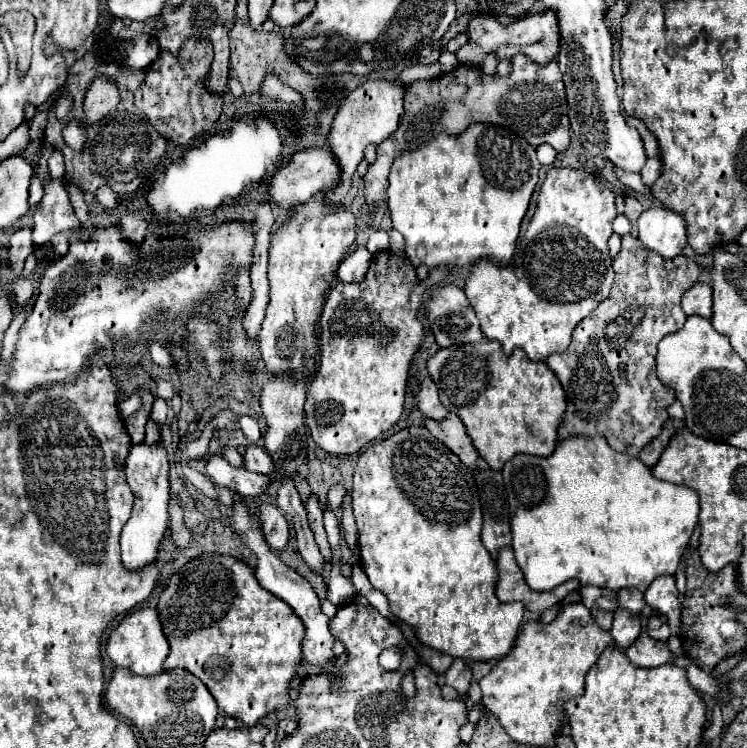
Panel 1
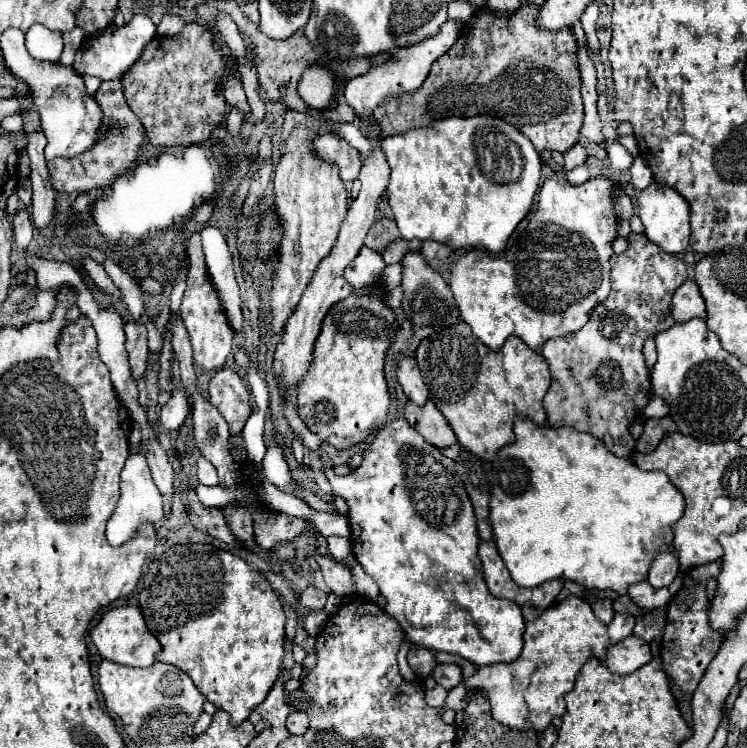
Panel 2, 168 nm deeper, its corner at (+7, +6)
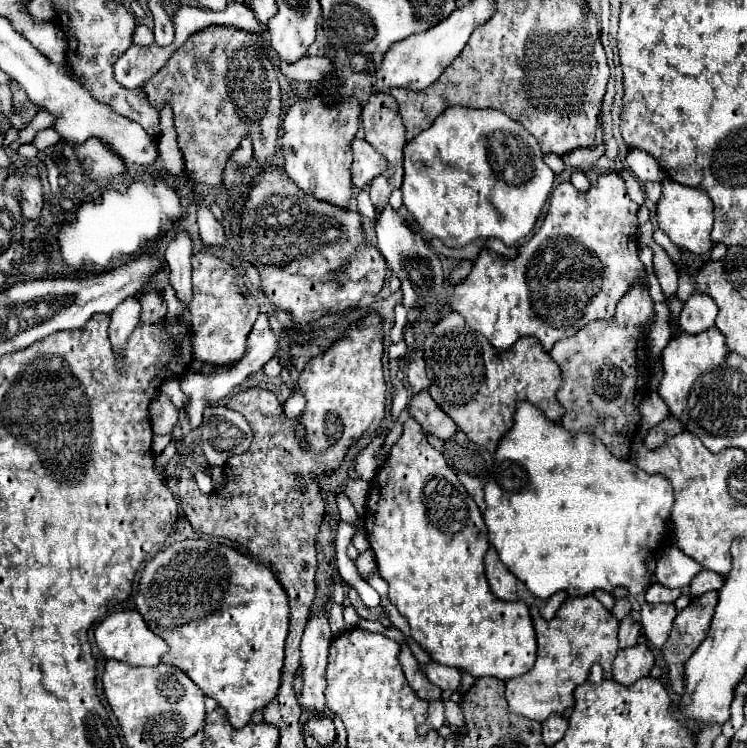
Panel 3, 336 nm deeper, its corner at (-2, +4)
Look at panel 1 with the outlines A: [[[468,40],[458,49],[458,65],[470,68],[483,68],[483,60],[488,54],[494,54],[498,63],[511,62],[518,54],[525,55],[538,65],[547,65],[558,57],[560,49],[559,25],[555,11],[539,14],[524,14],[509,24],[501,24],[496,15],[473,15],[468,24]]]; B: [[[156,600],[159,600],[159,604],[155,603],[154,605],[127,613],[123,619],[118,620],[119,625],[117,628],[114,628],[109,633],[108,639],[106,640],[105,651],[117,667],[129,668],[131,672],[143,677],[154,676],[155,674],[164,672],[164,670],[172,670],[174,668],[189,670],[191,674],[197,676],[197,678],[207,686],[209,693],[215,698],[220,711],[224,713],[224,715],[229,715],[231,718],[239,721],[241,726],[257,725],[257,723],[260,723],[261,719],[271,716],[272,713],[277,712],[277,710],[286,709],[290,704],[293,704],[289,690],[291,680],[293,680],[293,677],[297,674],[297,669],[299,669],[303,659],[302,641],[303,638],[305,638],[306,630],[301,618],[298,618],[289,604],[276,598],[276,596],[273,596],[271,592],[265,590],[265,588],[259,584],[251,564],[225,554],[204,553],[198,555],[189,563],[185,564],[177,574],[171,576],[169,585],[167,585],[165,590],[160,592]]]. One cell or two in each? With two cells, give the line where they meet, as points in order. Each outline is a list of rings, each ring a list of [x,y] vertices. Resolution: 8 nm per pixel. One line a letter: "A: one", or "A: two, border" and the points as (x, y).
A: one
B: two, border (154, 604), (161, 630), (169, 646), (163, 662), (164, 669)

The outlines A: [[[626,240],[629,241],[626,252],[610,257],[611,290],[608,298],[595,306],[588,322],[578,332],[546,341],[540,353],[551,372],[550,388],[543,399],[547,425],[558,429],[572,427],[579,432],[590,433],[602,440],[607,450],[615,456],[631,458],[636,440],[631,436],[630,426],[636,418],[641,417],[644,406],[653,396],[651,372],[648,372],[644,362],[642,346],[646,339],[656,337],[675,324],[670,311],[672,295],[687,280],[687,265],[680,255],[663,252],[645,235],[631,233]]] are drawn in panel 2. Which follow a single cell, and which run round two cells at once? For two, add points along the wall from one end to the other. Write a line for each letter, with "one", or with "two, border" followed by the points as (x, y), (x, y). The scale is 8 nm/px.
A: one

